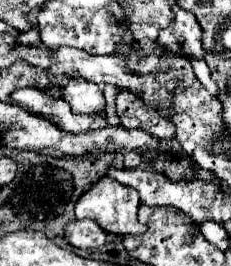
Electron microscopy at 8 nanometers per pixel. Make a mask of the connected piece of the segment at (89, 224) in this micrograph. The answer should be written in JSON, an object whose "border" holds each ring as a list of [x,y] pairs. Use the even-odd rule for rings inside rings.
{"border":[[[71,220],[65,226],[65,240],[73,248],[99,248],[107,242],[107,234],[95,224],[95,220]]]}

